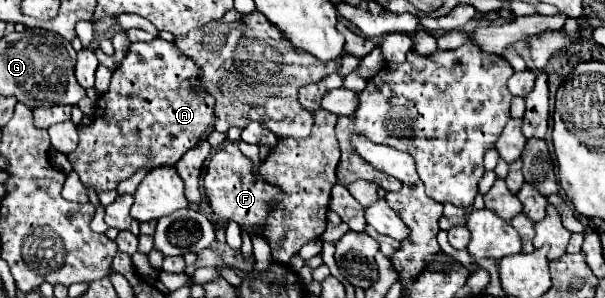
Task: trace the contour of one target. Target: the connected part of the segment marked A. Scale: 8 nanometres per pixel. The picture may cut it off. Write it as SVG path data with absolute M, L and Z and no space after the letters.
M154 38L152 42L132 42L120 66L112 74L108 92L96 100L92 124L78 130L78 148L68 154L68 160L76 174L80 174L82 184L92 186L98 194L114 190L136 170L174 166L190 148L194 148L200 140L200 134L214 120L216 104L216 100L208 92L196 90L201 75L202 71L176 48L176 44L170 44L162 38Z

